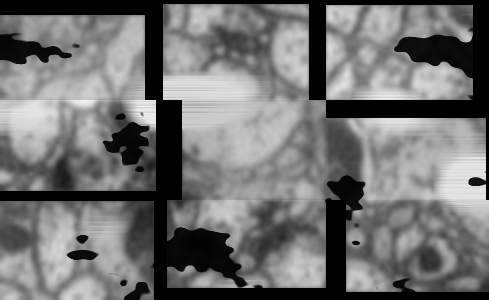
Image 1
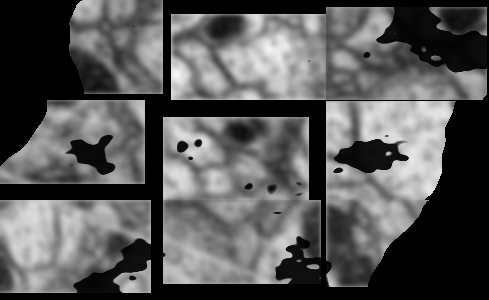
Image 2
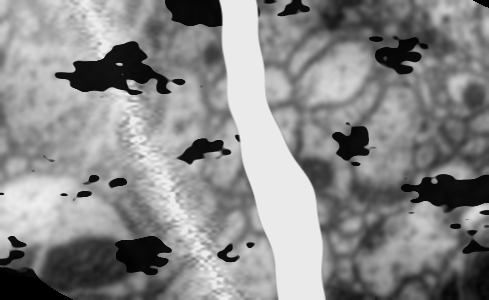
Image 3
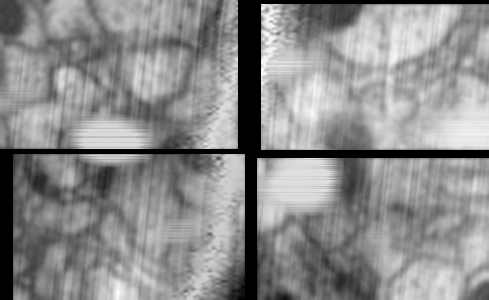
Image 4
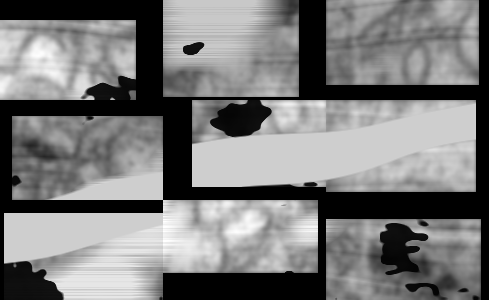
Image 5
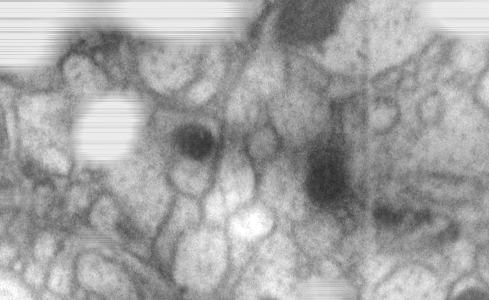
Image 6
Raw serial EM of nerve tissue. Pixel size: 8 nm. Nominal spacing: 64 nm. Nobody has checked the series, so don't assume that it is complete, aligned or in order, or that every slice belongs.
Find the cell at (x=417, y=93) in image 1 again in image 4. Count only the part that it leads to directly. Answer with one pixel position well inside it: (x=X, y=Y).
(x=316, y=97)

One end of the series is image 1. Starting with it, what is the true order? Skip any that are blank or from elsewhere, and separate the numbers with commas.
1, 3, 4, 6, 5, 2

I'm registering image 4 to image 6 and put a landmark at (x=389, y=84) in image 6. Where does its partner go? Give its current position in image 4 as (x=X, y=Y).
(x=408, y=76)

